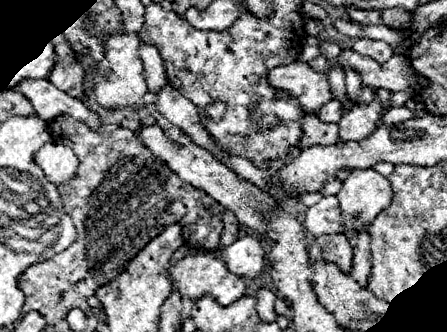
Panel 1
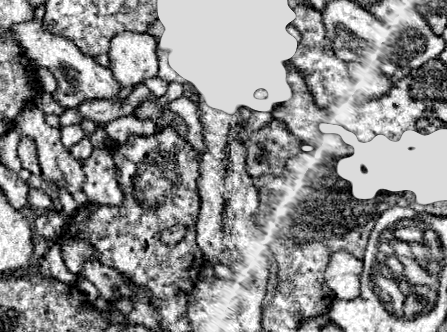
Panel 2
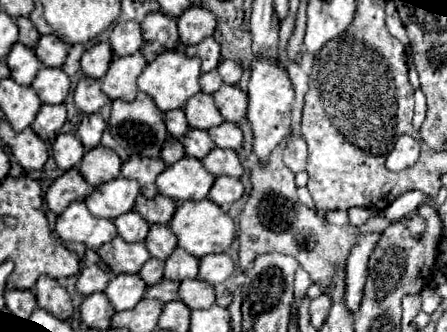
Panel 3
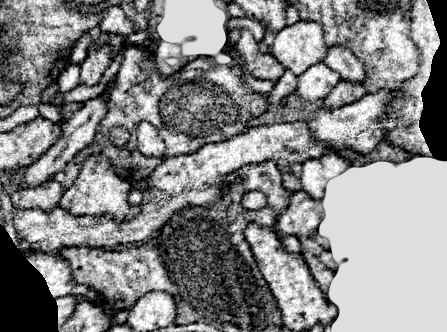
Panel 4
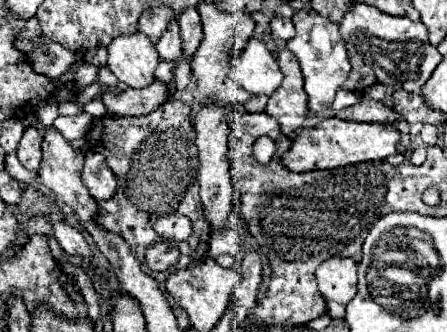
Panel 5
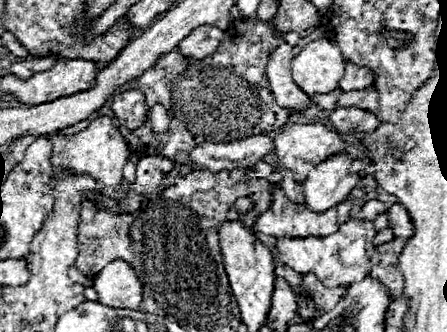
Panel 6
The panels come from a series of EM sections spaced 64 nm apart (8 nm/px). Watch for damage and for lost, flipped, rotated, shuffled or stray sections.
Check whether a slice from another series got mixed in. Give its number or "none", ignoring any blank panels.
3

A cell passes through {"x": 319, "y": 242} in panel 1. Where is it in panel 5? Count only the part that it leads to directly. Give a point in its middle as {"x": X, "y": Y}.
{"x": 191, "y": 28}

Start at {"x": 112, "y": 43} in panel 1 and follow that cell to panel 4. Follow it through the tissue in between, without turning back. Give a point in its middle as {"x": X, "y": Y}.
{"x": 97, "y": 191}

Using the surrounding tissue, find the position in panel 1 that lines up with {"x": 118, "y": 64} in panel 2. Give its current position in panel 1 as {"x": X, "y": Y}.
{"x": 371, "y": 175}

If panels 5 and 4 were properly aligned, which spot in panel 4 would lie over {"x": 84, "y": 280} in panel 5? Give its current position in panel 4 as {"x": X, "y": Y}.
{"x": 71, "y": 70}

